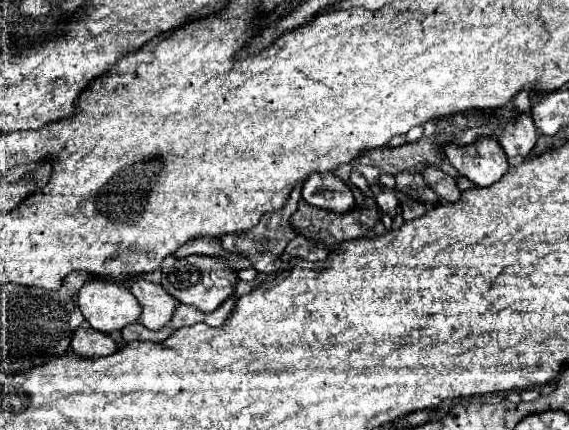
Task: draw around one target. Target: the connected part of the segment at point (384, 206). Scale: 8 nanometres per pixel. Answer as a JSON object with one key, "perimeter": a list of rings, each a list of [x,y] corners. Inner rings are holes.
{"perimeter":[[[382,186],[382,192],[376,194],[376,204],[380,206],[380,210],[382,210],[384,214],[388,214],[390,218],[394,218],[394,216],[396,216],[396,208],[398,208],[398,204],[400,204],[400,200],[396,198],[396,190]]]}

